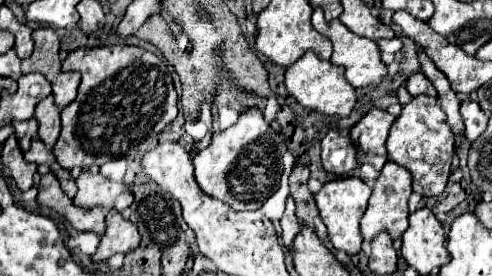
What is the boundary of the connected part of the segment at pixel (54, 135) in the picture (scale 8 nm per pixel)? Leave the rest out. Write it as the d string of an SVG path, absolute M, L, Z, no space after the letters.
M48 96L42 100L42 104L36 106L36 114L34 118L38 120L40 124L40 130L38 130L38 136L40 140L52 148L60 136L60 110L56 108L54 104L54 98Z

